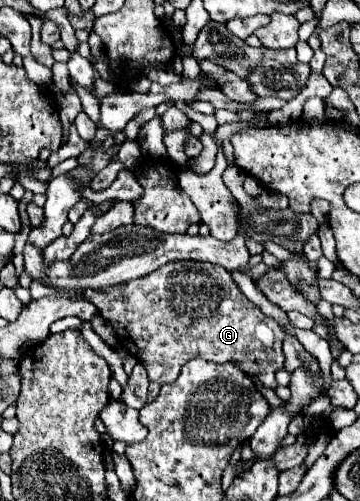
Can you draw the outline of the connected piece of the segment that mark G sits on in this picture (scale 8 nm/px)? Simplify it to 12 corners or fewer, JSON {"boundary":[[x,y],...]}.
{"boundary":[[219,265],[87,297],[151,381],[235,361],[277,387],[285,331]]}

